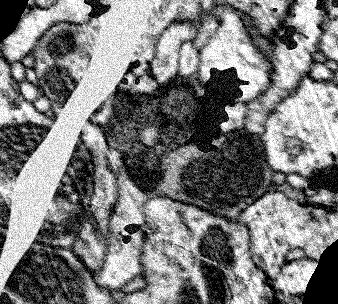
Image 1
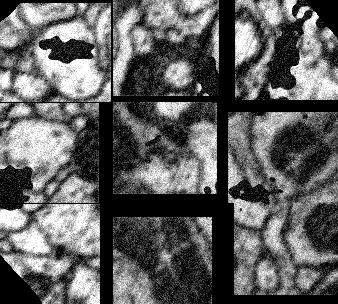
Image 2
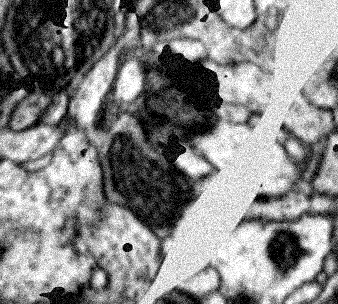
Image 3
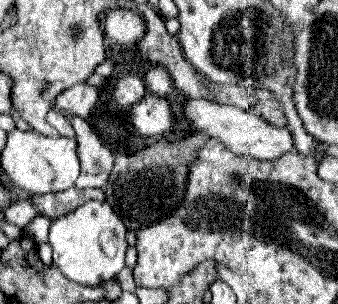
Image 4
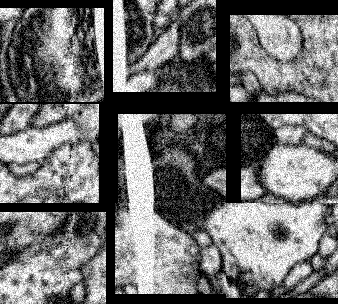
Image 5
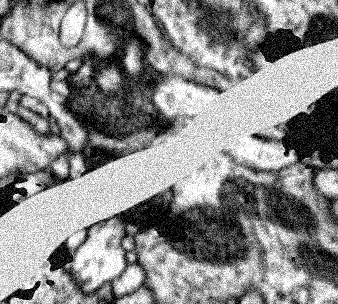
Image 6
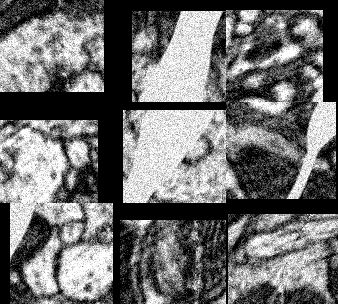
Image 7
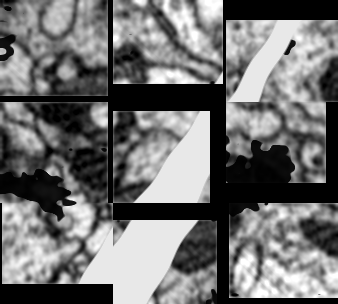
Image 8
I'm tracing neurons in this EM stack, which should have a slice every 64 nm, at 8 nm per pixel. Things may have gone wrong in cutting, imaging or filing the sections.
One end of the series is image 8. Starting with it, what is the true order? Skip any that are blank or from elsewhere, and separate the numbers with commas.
8, 6, 2, 4, 7, 1, 5, 3

